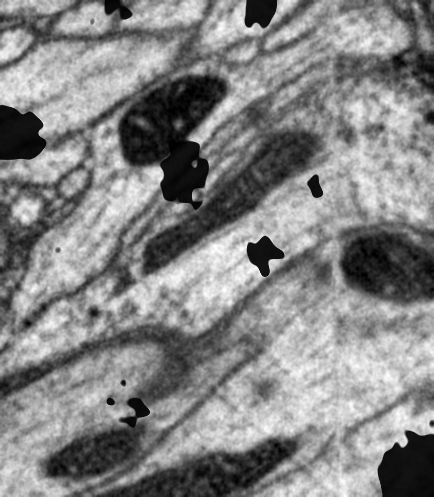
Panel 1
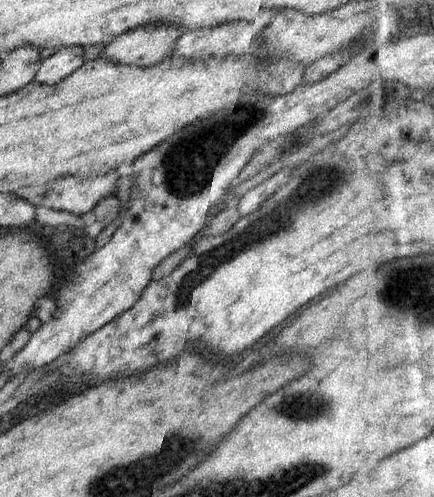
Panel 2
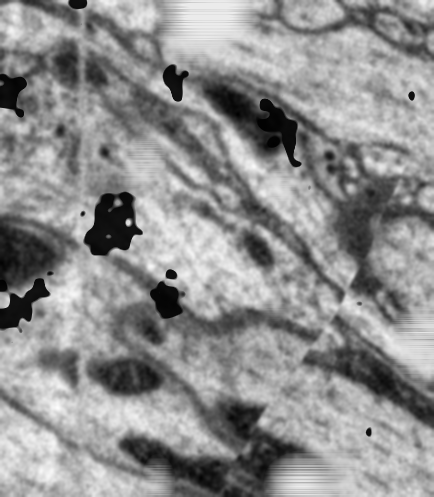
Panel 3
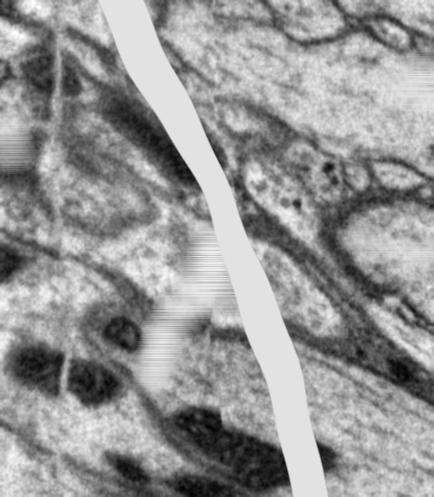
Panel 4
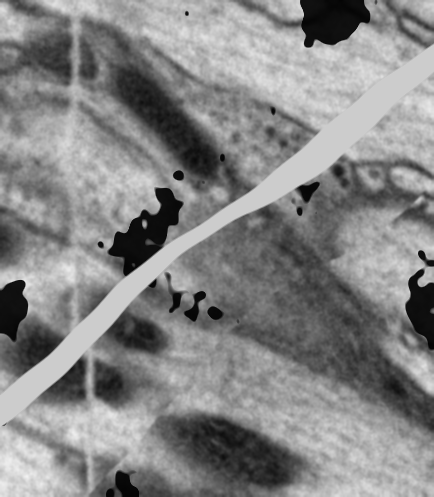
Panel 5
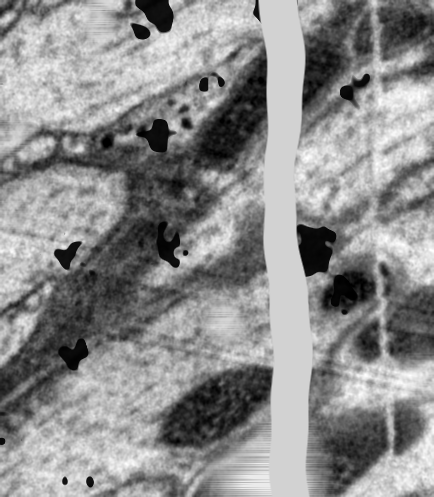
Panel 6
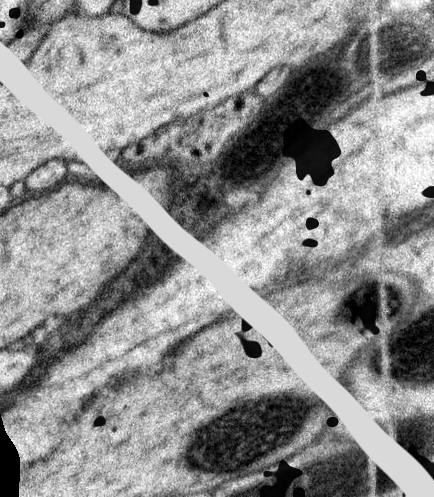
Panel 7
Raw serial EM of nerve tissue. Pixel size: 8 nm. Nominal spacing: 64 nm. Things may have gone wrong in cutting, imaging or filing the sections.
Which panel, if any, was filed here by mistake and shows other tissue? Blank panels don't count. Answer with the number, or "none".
none

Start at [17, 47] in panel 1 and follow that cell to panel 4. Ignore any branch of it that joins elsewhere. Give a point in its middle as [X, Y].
[387, 31]

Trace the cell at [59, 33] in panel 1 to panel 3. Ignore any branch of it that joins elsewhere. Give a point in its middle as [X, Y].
[305, 8]

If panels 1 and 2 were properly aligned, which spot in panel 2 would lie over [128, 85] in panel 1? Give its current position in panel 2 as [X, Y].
[169, 119]

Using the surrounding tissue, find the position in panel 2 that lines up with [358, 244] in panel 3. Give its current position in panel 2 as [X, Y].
[90, 276]

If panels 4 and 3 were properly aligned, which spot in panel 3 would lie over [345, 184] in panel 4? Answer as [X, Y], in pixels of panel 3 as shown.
[343, 169]

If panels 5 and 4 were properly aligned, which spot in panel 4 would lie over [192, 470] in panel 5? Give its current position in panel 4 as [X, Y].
[170, 459]

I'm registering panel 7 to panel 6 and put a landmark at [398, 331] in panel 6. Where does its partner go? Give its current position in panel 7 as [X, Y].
[401, 354]

